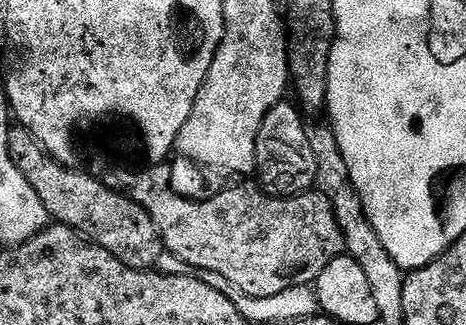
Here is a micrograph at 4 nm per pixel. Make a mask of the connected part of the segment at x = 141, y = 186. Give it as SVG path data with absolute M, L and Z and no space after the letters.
M163 165L153 174L135 178L130 183L130 194L150 213L165 252L178 257L185 268L200 273L222 273L228 283L238 285L238 289L250 297L274 297L291 287L315 284L322 269L345 254L344 234L334 217L332 202L325 195L305 193L292 195L289 199L277 199L275 195L268 195L259 186L253 185L216 191L201 201L188 200L171 189L170 175L169 168Z

